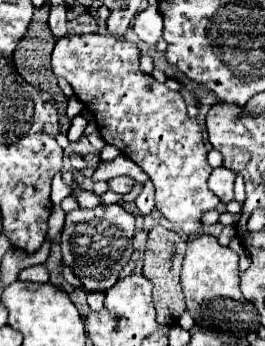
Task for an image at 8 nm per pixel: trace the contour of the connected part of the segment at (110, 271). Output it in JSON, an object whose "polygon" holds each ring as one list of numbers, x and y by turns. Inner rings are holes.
{"polygon":[[101,204,93,210,77,208,65,218,61,252,63,262,73,270,73,274,83,282,85,290,107,290,113,286,121,270,131,258,131,238,135,232,133,214,125,212,119,204]]}

